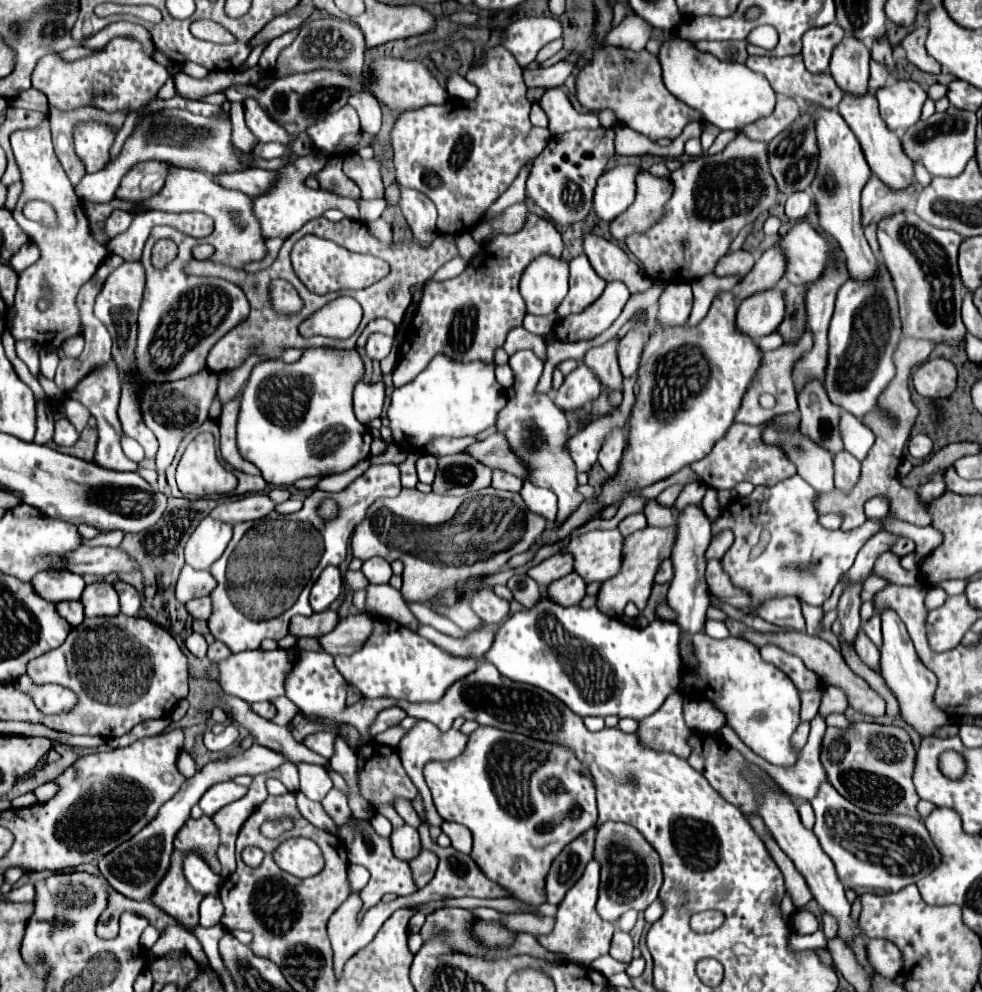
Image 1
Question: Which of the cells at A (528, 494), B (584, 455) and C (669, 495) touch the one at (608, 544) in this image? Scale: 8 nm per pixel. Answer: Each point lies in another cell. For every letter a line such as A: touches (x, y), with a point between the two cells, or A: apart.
A: apart
B: apart
C: apart

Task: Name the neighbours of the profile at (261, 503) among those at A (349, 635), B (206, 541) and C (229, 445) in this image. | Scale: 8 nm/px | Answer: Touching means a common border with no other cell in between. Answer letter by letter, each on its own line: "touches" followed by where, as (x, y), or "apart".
A: apart
B: touches (220, 520)
C: apart

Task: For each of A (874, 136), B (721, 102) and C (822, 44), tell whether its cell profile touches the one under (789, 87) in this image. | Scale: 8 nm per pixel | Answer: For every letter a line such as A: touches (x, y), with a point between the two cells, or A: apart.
A: touches (839, 101)
B: touches (763, 76)
C: touches (808, 70)

